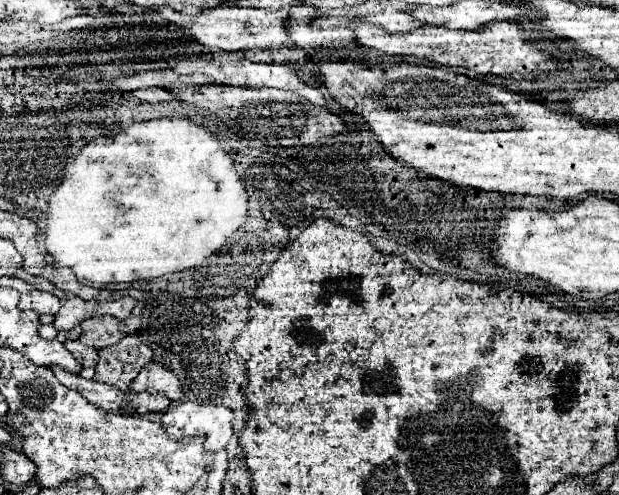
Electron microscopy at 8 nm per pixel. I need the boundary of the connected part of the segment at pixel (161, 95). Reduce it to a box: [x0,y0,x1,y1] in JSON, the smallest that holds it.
[133,88,175,102]

